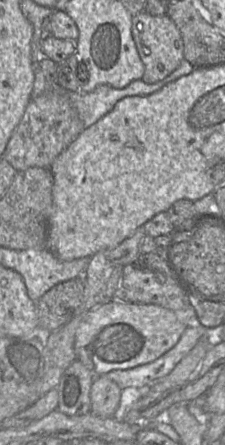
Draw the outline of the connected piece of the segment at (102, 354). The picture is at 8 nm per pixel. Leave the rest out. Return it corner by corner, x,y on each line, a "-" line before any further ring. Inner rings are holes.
111,300
88,312
81,321
75,335
76,359
95,376
132,369
151,363
172,349
187,326
173,311
159,305

